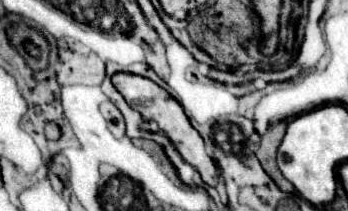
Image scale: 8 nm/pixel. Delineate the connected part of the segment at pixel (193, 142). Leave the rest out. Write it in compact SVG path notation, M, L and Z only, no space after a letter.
M119 72L119 74L113 76L113 86L121 92L121 96L127 100L127 104L129 104L133 110L141 112L141 116L151 118L151 120L155 120L155 122L159 124L159 128L161 128L161 130L167 134L167 138L175 144L175 148L177 148L177 152L181 154L181 158L183 158L185 162L189 162L191 166L197 168L197 172L201 174L201 178L203 178L205 184L217 186L219 170L217 170L215 162L207 156L203 138L201 138L199 132L191 126L189 118L185 116L185 112L183 112L183 108L181 108L181 104L179 104L177 100L173 100L163 88L159 88L155 82L151 82L149 78L143 78L143 76L133 76L133 74L123 74L123 72Z

